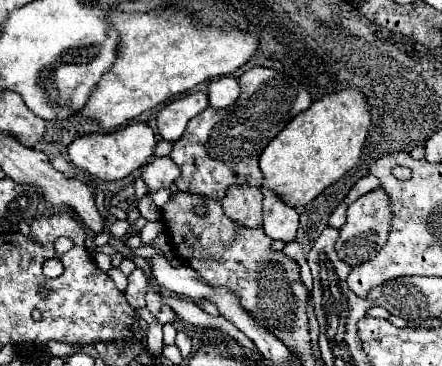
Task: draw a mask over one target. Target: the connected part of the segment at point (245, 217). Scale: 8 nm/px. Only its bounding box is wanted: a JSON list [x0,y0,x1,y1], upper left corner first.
[221,188,263,228]

